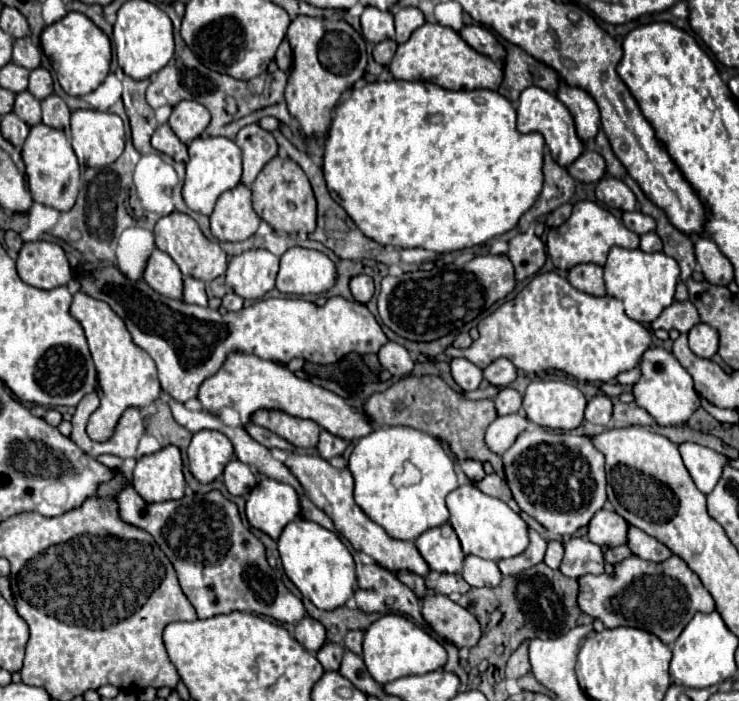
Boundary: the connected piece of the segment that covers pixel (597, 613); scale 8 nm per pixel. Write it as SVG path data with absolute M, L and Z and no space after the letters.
M629 556L613 564L613 574L579 576L579 608L605 624L605 628L631 626L655 634L661 642L673 644L695 612L711 612L715 602L699 576L679 556L663 562L647 562L639 556Z

